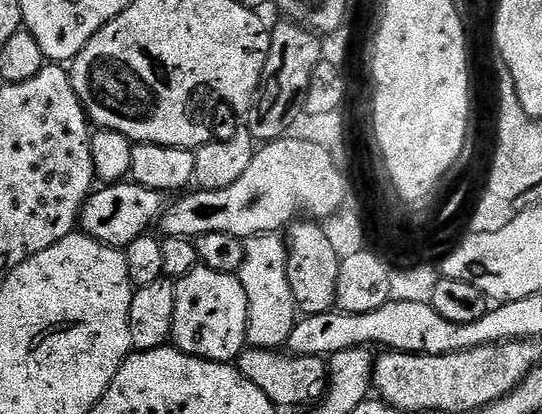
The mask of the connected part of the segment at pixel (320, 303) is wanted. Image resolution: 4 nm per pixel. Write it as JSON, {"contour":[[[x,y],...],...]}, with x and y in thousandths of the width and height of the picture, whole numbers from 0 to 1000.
{"contour":[[[552,531],[528,558],[530,664],[533,696],[554,761],[598,758],[618,739],[622,667],[627,626],[614,609],[613,592],[594,560],[592,543],[581,531]]]}

